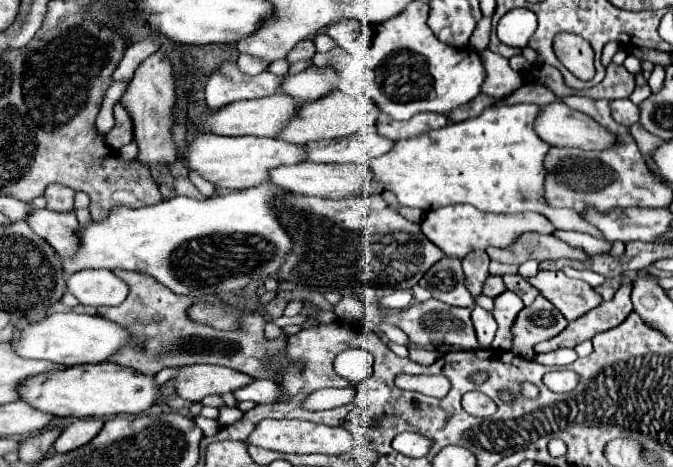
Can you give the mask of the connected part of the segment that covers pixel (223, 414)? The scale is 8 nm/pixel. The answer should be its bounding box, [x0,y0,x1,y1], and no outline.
[218,406,242,426]

